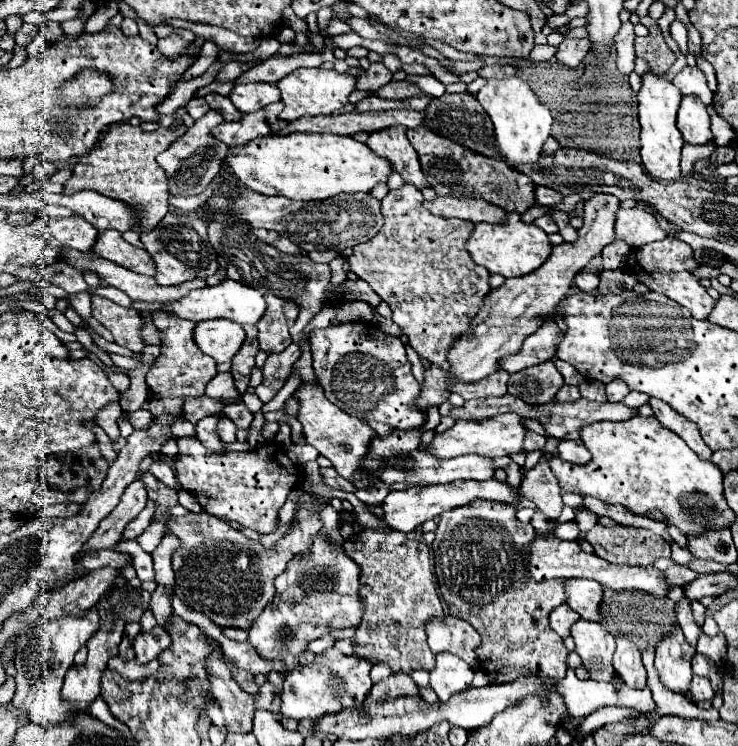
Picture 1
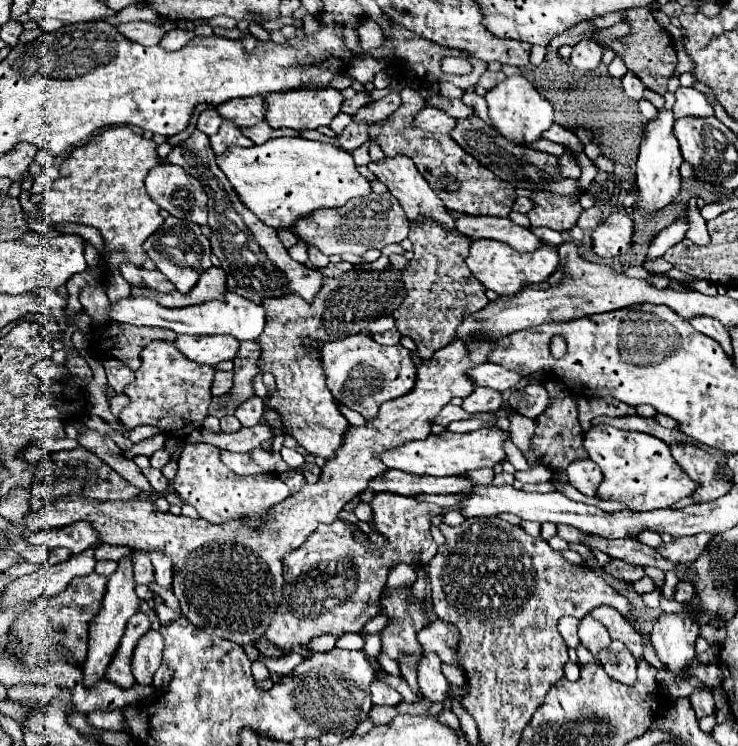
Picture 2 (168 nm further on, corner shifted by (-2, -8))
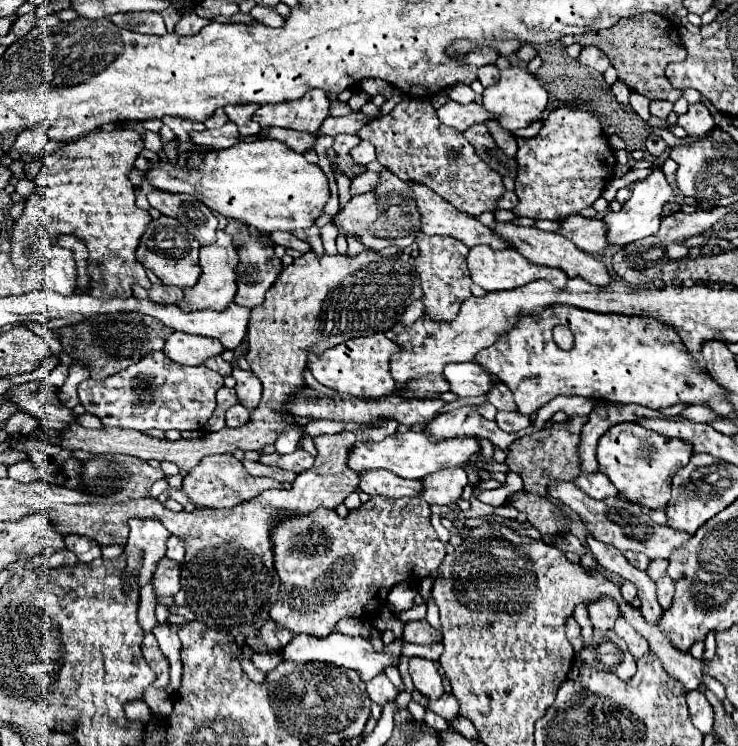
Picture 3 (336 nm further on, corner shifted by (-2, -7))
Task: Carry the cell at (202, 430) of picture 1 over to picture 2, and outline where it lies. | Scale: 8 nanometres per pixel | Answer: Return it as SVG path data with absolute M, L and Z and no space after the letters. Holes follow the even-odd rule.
M222 450L222 462L236 474L266 474L264 468L254 464L248 454L234 454L228 450Z

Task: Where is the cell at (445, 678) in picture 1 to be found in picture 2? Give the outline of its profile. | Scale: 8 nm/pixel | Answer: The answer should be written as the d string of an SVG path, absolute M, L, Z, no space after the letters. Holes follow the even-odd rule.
M426 654L422 662L418 662L418 686L430 702L444 702L444 692L450 684L440 672L438 656Z

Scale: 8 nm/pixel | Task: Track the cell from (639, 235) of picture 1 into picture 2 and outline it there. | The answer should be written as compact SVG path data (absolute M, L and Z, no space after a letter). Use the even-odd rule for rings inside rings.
M612 212L592 230L592 248L600 258L624 256L630 250L632 220L626 214Z

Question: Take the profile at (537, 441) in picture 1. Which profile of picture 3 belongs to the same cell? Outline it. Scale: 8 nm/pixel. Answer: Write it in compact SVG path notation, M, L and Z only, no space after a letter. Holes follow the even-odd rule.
M496 381L496 385L488 391L488 401L490 401L498 411L514 411L514 413L518 413L518 407L514 407L512 391L510 391L502 381Z

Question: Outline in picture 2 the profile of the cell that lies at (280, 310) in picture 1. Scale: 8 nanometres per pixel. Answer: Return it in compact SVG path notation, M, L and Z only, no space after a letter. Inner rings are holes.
M400 256L390 270L350 270L342 278L324 278L312 304L298 294L266 298L262 302L266 326L256 340L260 346L258 368L276 378L276 390L266 398L266 406L278 412L284 432L294 436L300 448L322 456L324 460L330 460L338 450L338 444L342 444L342 432L346 432L348 420L340 414L334 396L324 384L320 346L364 332L368 322L376 318L392 316L406 298L406 288L400 280L400 270L406 268L406 264L408 260ZM312 340L318 342L318 350L310 348Z

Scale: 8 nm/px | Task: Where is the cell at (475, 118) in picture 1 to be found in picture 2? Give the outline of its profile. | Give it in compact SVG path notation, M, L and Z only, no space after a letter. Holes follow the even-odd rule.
M478 116L458 120L458 124L456 124L454 132L450 132L450 136L466 152L470 152L470 156L474 156L482 166L490 168L498 178L510 182L514 188L526 188L526 190L546 188L550 192L562 192L564 196L578 194L576 192L578 180L566 180L564 176L558 176L558 162L556 162L556 158L552 154L540 152L540 150L530 150L526 146L520 146L520 144L514 144L514 142L506 140L504 136L500 136L494 128L490 128Z

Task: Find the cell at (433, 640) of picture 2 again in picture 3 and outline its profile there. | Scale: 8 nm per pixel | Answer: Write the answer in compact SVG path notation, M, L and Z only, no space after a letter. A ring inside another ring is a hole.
M410 621L404 629L404 641L416 643L416 645L434 645L442 641L442 633L428 625L428 621Z

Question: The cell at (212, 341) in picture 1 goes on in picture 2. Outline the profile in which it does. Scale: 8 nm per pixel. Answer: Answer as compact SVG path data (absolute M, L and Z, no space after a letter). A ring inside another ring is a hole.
M178 336L174 346L188 360L216 366L222 360L234 360L240 342L232 336Z

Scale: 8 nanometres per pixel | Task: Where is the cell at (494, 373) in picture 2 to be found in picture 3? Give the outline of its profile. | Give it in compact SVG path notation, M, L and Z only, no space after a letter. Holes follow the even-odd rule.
M452 363L444 369L444 377L450 383L450 389L460 397L484 395L494 387L494 379L478 363Z

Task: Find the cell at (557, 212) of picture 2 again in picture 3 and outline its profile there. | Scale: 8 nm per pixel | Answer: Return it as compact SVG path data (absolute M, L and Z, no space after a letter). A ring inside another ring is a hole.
M572 107L554 109L536 137L518 137L516 141L516 159L520 167L516 177L516 195L520 203L512 213L518 217L562 221L580 213L584 207L590 207L602 195L604 185L612 179L616 165L612 147L602 133L598 117L586 111Z

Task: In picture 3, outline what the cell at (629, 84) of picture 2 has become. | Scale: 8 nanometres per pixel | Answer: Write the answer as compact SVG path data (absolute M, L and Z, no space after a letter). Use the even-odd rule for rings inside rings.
M630 91L630 105L632 105L632 109L634 109L636 113L640 113L640 117L646 119L646 121L652 117L650 111L648 111L648 103L650 103L650 99L646 99L644 95L638 95L638 93Z

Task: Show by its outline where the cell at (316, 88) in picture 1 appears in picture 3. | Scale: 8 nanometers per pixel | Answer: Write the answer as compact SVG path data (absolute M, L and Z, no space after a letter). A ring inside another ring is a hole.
M314 89L296 101L262 105L252 115L252 119L260 127L286 127L316 135L318 127L324 123L328 113L330 113L330 99L326 91Z

